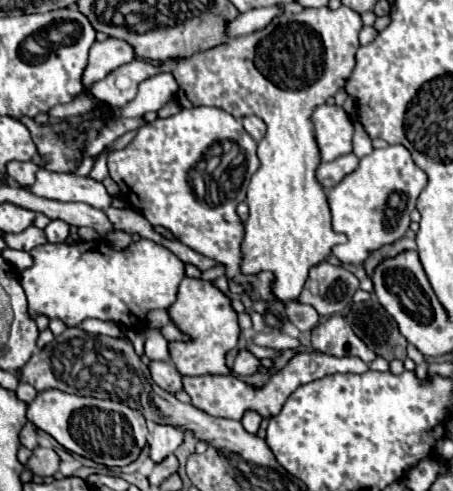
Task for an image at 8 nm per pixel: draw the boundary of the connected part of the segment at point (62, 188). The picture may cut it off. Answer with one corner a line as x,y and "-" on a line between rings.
39,168
37,180
29,190
35,196
43,196
59,202
85,202
101,210
105,210
113,200
105,190
105,186
89,176
45,172
45,168

